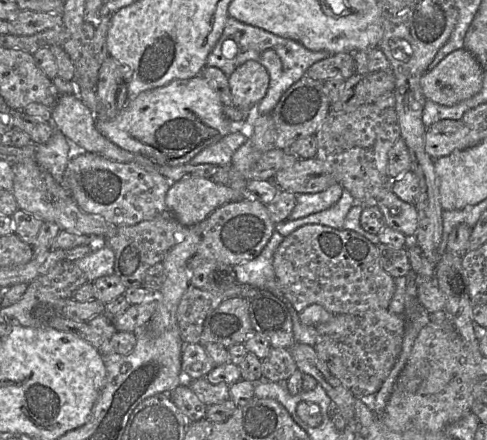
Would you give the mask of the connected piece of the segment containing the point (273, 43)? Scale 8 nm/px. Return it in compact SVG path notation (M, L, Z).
M229 16L221 37L207 57L206 66L217 67L229 76L248 60L254 60L263 65L269 73L270 82L266 95L258 104L258 112L270 114L282 95L305 76L311 65L329 56L331 54L326 51L309 50L298 41L275 35Z

